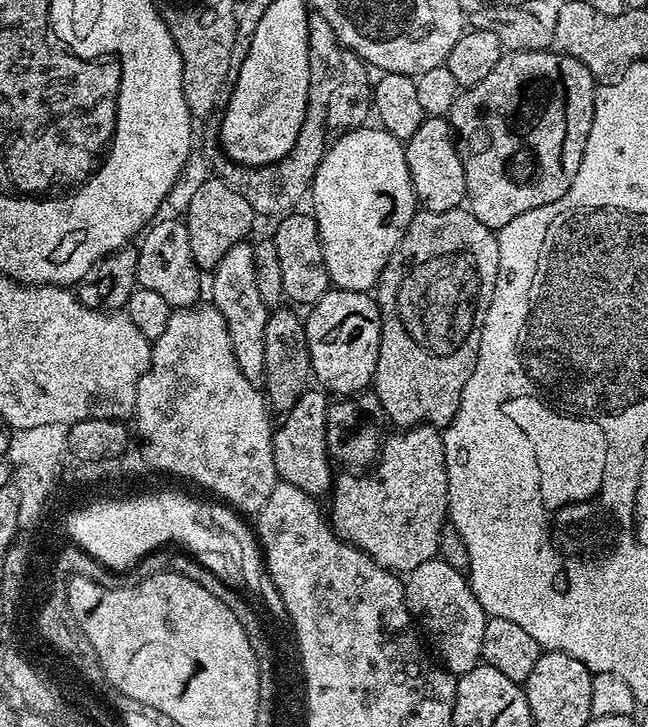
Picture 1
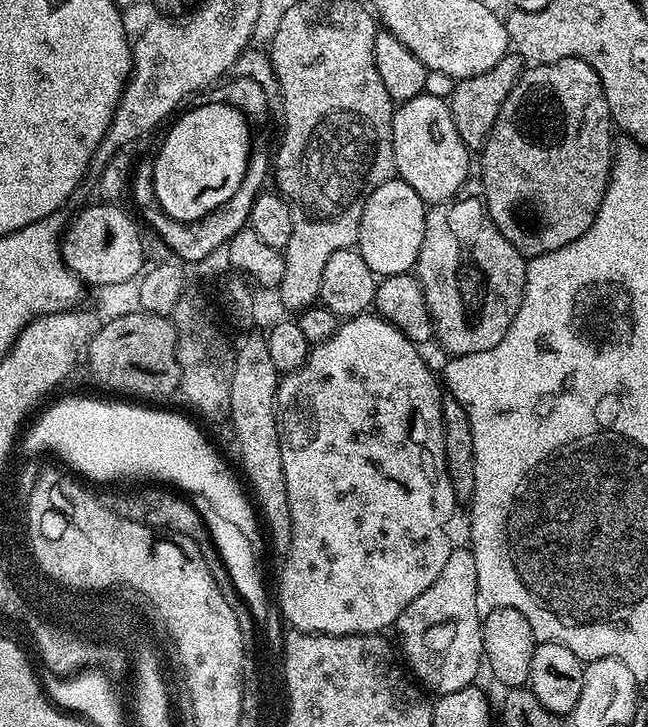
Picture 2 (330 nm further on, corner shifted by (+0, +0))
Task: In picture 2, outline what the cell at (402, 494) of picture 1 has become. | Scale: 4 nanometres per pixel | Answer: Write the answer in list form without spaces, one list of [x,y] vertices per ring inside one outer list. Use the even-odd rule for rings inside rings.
[[[379,314],[349,316],[343,322],[337,323],[334,334],[330,334],[330,338],[326,338],[321,344],[314,344],[309,347],[308,357],[302,367],[279,377],[276,386],[276,429],[278,430],[278,442],[282,450],[282,474],[286,474],[286,498],[290,498],[290,518],[292,519],[292,541],[286,555],[283,557],[283,560],[285,559],[284,569],[280,572],[280,612],[292,623],[291,627],[295,631],[316,632],[320,636],[371,636],[383,633],[388,630],[384,628],[391,629],[395,625],[396,620],[402,614],[402,610],[406,610],[406,606],[410,606],[410,602],[414,602],[414,598],[418,598],[418,594],[422,594],[422,590],[430,590],[430,582],[434,582],[434,578],[438,578],[442,566],[446,566],[446,558],[450,558],[454,541],[448,537],[448,523],[451,522],[452,515],[458,511],[458,505],[454,494],[454,486],[450,486],[450,474],[448,473],[448,463],[444,453],[442,406],[440,405],[442,384],[437,373],[435,376],[428,369],[428,364],[420,357],[420,352],[421,349],[412,344],[410,338],[406,338],[406,334],[402,334],[402,330],[398,330],[383,316]]]

